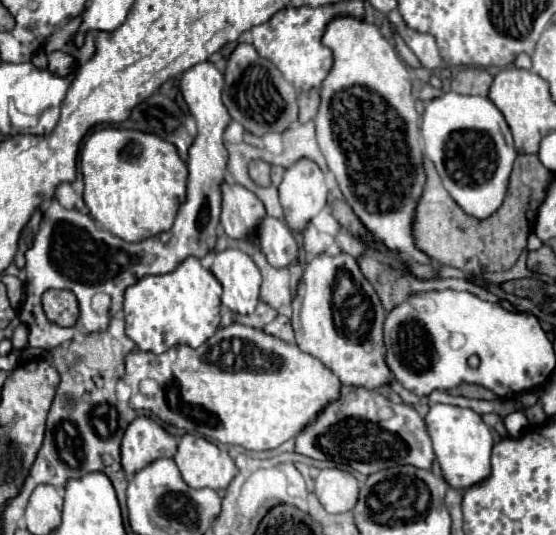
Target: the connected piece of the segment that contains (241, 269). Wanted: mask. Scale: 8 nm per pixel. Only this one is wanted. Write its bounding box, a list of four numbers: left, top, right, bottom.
[210,249,262,315]

